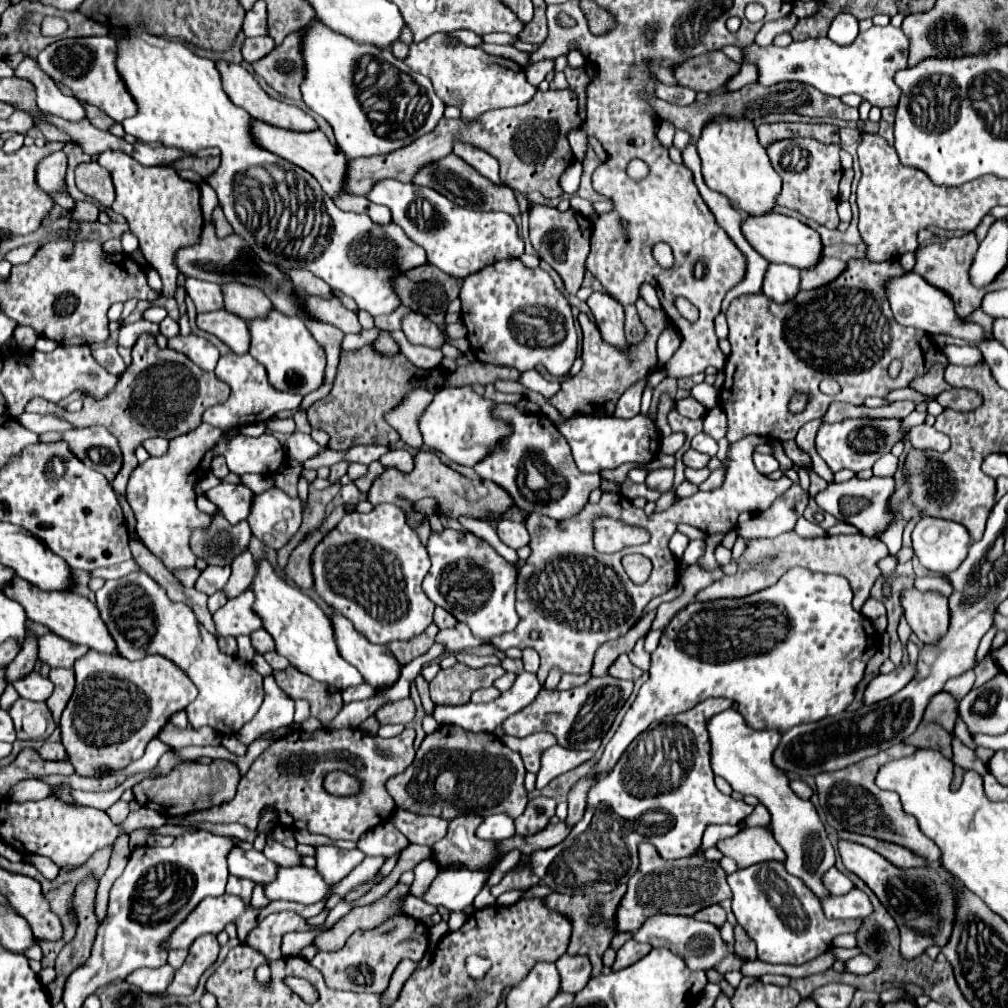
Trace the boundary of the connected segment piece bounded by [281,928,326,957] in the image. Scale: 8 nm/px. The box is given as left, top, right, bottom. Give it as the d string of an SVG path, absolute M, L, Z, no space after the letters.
M318 928L318 930L308 930L308 932L288 932L288 936L283 936L281 951L284 957L298 956L298 952L312 944L316 936L320 936L326 928Z

